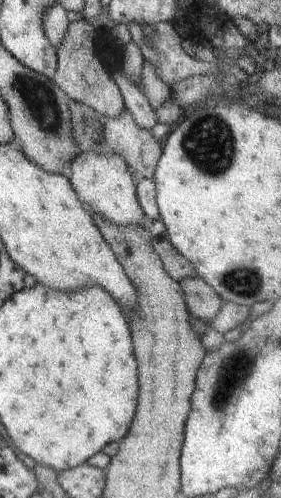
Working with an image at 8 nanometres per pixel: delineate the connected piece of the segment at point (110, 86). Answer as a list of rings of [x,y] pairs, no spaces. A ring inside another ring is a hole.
[[[86,20],[72,21],[62,44],[56,50],[57,69],[53,81],[72,101],[83,104],[97,116],[117,119],[125,110],[122,95],[98,57],[98,35]]]

